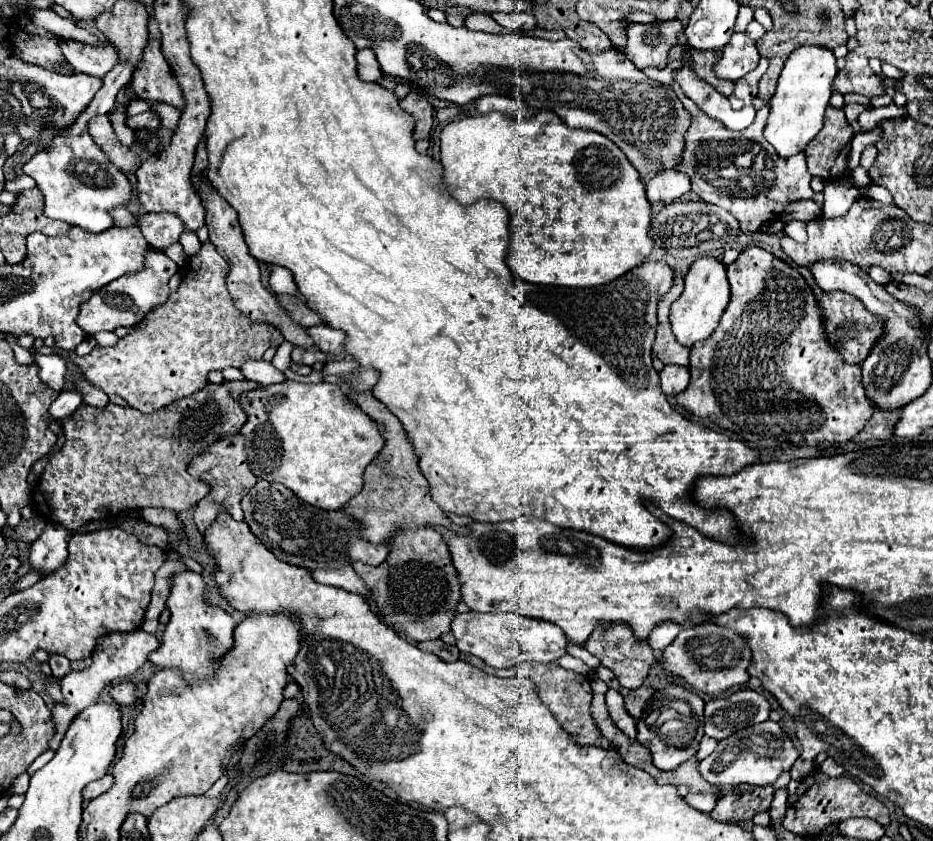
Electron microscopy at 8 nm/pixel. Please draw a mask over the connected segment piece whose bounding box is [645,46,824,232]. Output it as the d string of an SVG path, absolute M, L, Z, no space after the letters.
M675 46L669 54L669 64L665 70L645 70L647 78L659 80L661 84L667 84L675 90L677 98L685 104L685 108L691 112L691 126L685 134L685 152L683 152L683 164L679 164L681 172L687 172L693 184L693 192L697 192L705 202L725 208L727 212L735 214L739 218L743 232L755 232L759 230L765 220L779 218L785 208L791 202L813 199L822 209L824 195L811 190L811 178L807 170L807 156L805 152L799 152L789 158L781 158L775 154L773 146L763 138L763 128L767 120L769 106L765 104L759 112L755 122L741 130L727 130L721 122L709 118L703 114L693 101L689 100L679 86L675 86L671 78L671 70L675 70Z

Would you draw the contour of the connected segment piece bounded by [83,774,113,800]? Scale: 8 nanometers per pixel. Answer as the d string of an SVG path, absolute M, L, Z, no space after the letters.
M107 774L105 778L87 784L87 790L83 790L83 798L85 798L85 800L93 800L93 798L97 798L99 794L107 792L111 786L113 786L113 774Z

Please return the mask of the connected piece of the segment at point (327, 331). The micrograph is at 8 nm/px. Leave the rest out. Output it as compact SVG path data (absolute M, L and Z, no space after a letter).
M321 324L321 326L311 326L307 334L313 338L315 346L317 346L321 352L331 354L331 356L345 354L345 352L341 352L341 350L343 350L343 344L345 344L345 340L347 340L347 334L345 334L343 330L335 330L335 328L329 328L329 326Z

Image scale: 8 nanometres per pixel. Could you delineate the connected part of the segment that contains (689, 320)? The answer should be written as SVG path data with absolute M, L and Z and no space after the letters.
M703 256L703 258L695 260L691 264L689 272L685 274L685 290L683 290L681 298L671 306L669 320L673 326L675 338L683 346L693 346L699 340L709 338L711 332L715 330L723 310L727 308L727 302L729 302L729 282L727 282L725 264L713 256Z

